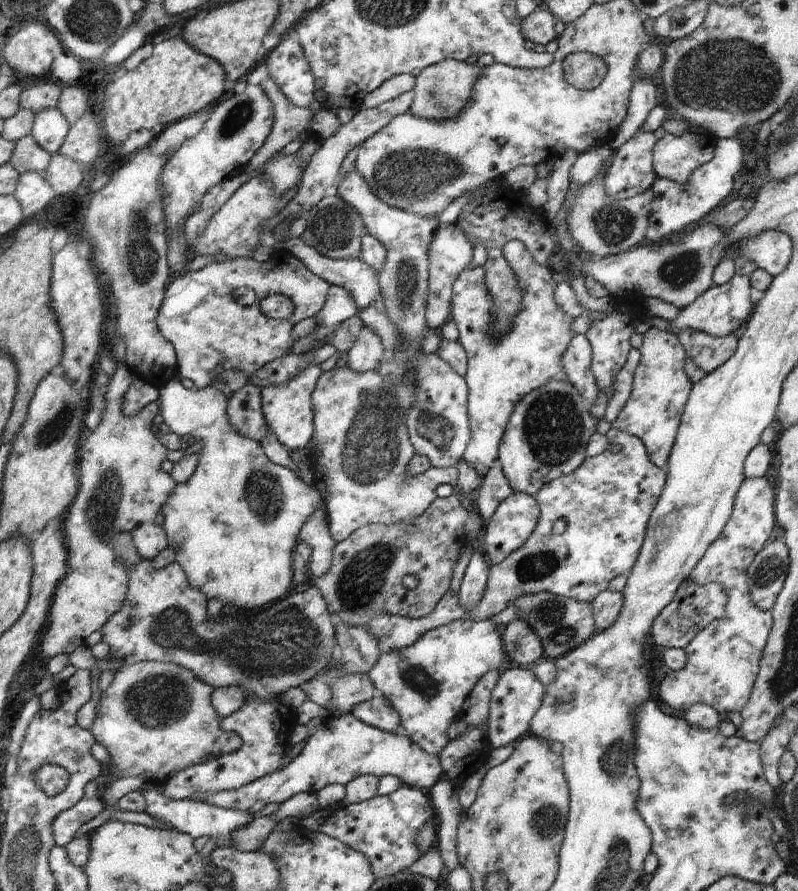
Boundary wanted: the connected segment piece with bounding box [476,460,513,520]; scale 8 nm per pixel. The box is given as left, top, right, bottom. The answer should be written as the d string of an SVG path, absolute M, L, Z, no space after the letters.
M499 460L490 467L490 472L484 476L477 491L479 516L483 520L490 520L500 503L513 493Z

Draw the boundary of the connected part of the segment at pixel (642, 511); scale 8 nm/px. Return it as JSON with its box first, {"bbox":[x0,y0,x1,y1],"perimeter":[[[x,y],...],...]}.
{"bbox":[366,428,667,654],"perimeter":[[[611,428],[605,434],[610,444],[610,449],[593,457],[586,457],[578,470],[568,476],[561,476],[548,482],[536,493],[535,499],[540,508],[538,524],[532,536],[506,560],[500,564],[490,566],[487,585],[482,594],[482,600],[476,604],[474,610],[466,612],[460,604],[458,596],[450,590],[440,598],[436,608],[428,616],[415,620],[392,614],[380,614],[372,618],[366,626],[372,636],[378,640],[379,654],[388,654],[392,650],[402,652],[418,642],[426,632],[446,626],[456,620],[466,622],[489,621],[496,614],[502,612],[515,598],[524,594],[549,592],[558,596],[565,596],[582,602],[592,602],[595,596],[608,589],[608,584],[618,575],[628,574],[638,558],[645,538],[650,514],[664,486],[666,486],[667,472],[658,468],[649,458],[642,440],[637,436],[626,434],[622,430]]]}

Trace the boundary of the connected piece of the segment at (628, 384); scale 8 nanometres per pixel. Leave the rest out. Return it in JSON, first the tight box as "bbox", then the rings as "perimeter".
{"bbox":[604,349,641,423],"perimeter":[[[632,349],[629,352],[626,364],[618,372],[616,378],[614,378],[614,385],[612,386],[614,394],[612,394],[612,398],[608,401],[604,415],[604,419],[609,423],[614,422],[620,416],[620,412],[622,412],[630,396],[633,387],[634,371],[638,364],[640,364],[640,360],[641,354],[639,349]]]}

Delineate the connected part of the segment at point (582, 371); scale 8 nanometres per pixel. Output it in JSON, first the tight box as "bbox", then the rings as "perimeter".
{"bbox":[562,334,599,404],"perimeter":[[[577,334],[570,340],[562,357],[568,380],[588,404],[594,403],[599,391],[591,370],[591,355],[591,344],[585,334]]]}

